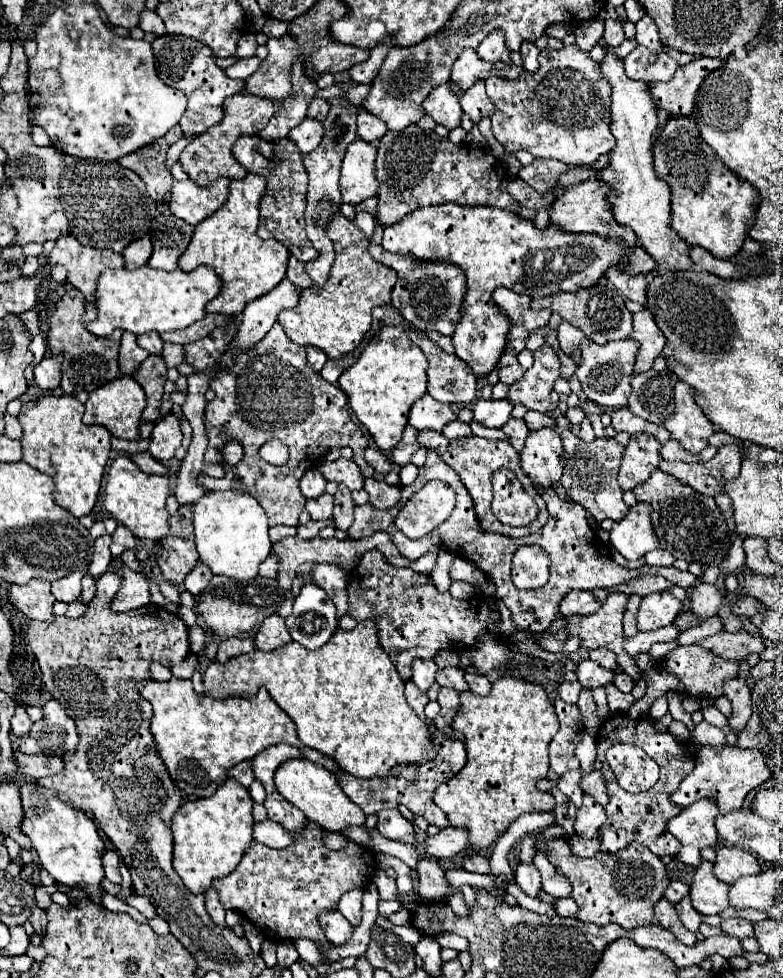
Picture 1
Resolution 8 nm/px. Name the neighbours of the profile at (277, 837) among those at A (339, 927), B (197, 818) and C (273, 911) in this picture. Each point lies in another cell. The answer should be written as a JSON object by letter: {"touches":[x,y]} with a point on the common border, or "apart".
{"A":"apart","B":{"touches":[252,832]},"C":{"touches":[273,847]}}

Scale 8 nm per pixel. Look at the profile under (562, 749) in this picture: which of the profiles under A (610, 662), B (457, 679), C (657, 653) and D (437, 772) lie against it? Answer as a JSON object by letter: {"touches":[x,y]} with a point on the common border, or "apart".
{"A":"apart","B":"apart","C":"apart","D":"apart"}

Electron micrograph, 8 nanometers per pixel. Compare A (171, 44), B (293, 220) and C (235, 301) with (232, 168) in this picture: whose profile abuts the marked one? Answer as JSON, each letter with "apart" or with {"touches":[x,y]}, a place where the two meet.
{"A":{"touches":[221,117]},"B":{"touches":[233,153]},"C":{"touches":[240,178]}}

